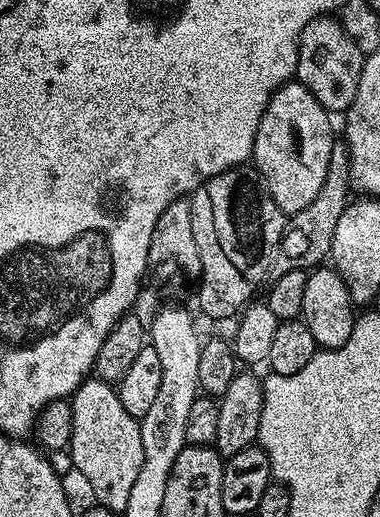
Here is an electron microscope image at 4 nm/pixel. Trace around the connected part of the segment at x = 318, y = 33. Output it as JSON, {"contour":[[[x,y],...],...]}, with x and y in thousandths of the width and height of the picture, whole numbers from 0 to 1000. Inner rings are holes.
{"contour":[[[887,31],[834,33],[800,52],[784,85],[784,139],[779,153],[871,222],[908,221],[937,191],[937,168],[947,168],[953,120],[958,104],[926,75],[916,75],[916,60],[905,60],[897,39]]]}

